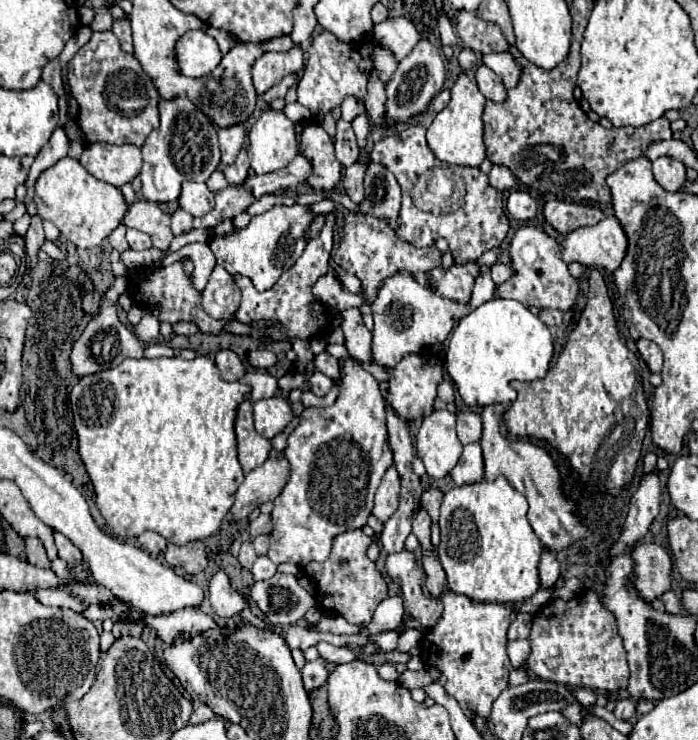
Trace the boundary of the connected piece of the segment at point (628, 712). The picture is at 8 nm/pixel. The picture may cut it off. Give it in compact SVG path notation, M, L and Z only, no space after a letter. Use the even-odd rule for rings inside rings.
M625 698L625 700L617 700L617 706L615 706L615 712L613 712L619 720L629 720L633 714L635 714L635 702L631 698Z

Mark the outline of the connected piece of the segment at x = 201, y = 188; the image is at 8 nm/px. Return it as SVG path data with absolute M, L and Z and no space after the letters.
M183 182L181 186L181 196L179 196L179 206L193 214L193 216L205 216L213 208L213 192L207 188L207 184L199 182Z

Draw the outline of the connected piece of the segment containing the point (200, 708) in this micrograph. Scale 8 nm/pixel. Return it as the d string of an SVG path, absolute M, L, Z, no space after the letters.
M197 704L193 714L191 714L191 724L201 724L201 722L207 722L207 720L213 720L213 718L215 718L215 714L213 714L213 710L209 706Z

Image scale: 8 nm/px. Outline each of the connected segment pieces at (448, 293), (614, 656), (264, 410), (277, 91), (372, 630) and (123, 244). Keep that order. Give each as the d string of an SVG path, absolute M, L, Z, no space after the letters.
M477 260L465 264L453 264L449 270L437 266L429 270L429 288L443 298L449 298L459 304L469 304L477 276L479 276Z
M585 590L571 600L555 598L543 606L533 616L529 644L531 654L525 662L541 680L561 682L571 688L583 686L597 692L625 692L627 688L627 652L617 632L613 612L601 604L595 590Z
M273 396L253 404L253 418L257 432L265 438L273 438L293 420L293 412L285 398Z
M289 74L289 76L285 76L277 86L273 86L269 92L267 92L267 96L265 96L265 100L271 104L275 98L283 98L285 94L287 94L287 90L289 90L289 86L291 84L295 84L295 74Z
M399 594L389 596L373 612L373 618L371 618L373 622L365 630L361 630L359 634L363 634L363 636L375 636L375 634L381 634L381 632L387 632L387 630L395 630L401 624L403 614L405 614L405 610L403 610L403 598Z
M119 224L119 226L107 236L109 242L111 242L111 246L113 246L115 250L119 250L119 252L123 252L123 250L129 248L129 244L127 244L127 240L125 240L125 230L127 230L127 226L125 226L125 224Z

